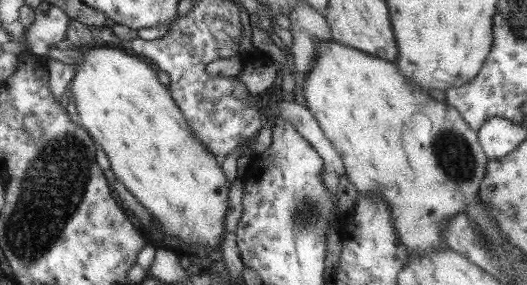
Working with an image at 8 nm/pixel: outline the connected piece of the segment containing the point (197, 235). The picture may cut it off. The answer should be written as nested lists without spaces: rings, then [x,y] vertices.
[[[83,47],[79,64],[75,64],[75,74],[69,80],[69,91],[71,100],[75,102],[79,124],[103,149],[113,176],[149,212],[160,234],[179,238],[188,245],[202,246],[207,253],[219,247],[225,230],[223,220],[230,183],[221,171],[220,160],[191,135],[191,129],[170,98],[169,91],[157,80],[156,71],[119,48]]]

